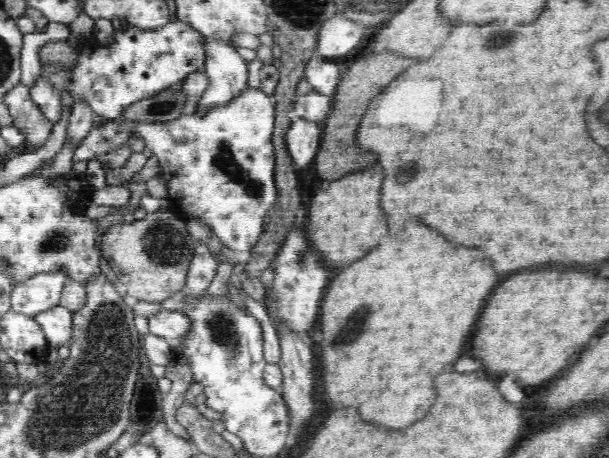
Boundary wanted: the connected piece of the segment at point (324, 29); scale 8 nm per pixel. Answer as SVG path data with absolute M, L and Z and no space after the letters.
M344 16L331 17L318 31L316 57L331 59L342 57L355 49L364 37L365 26Z

